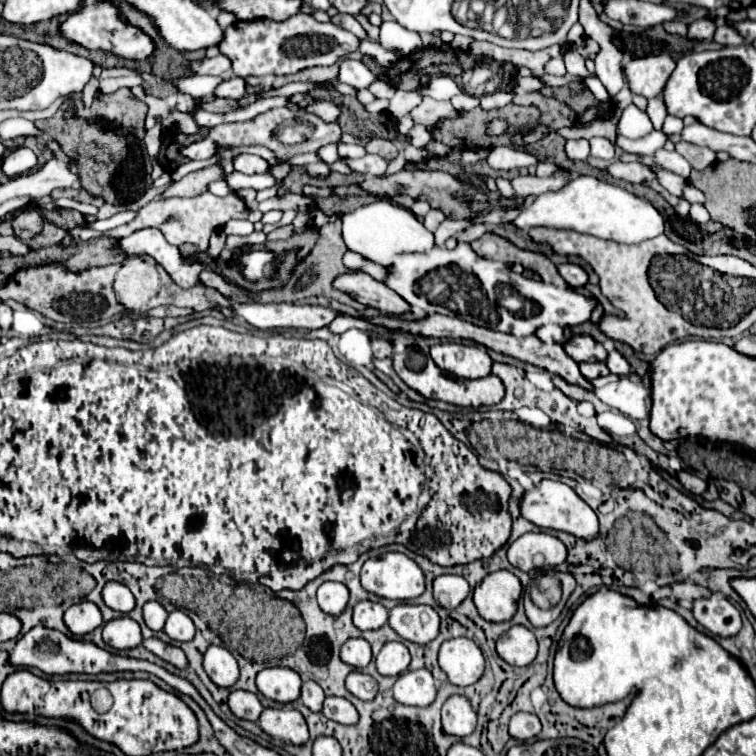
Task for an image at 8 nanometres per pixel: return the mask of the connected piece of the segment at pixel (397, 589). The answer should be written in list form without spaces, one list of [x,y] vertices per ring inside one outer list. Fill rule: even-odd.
[[[388,552],[380,558],[370,558],[362,566],[362,586],[364,590],[380,596],[380,598],[392,598],[392,600],[412,600],[418,598],[424,592],[424,574],[420,566],[410,560],[406,554],[400,552]]]

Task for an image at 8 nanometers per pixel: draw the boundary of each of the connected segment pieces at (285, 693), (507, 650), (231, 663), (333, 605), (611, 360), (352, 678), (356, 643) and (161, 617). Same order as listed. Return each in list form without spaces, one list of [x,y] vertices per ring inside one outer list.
[[[266,668],[256,676],[258,690],[280,704],[288,704],[300,698],[300,676],[290,668]]]
[[[512,626],[498,638],[496,652],[510,666],[528,666],[536,658],[538,642],[528,628]]]
[[[210,646],[204,654],[204,670],[220,688],[232,688],[238,680],[238,664],[228,648]]]
[[[324,582],[318,588],[318,604],[326,614],[342,614],[348,604],[348,588],[340,582]]]
[[[612,350],[608,354],[606,364],[608,364],[608,368],[610,368],[612,374],[618,374],[618,376],[628,376],[630,374],[630,364],[626,362],[626,358],[618,350]]]
[[[358,670],[348,674],[346,688],[360,700],[374,700],[374,696],[378,694],[378,682],[372,676]]]
[[[350,638],[340,648],[340,660],[348,666],[354,666],[354,668],[368,666],[368,662],[372,660],[370,644],[364,638]]]
[[[146,602],[144,606],[144,622],[150,630],[158,632],[164,628],[164,622],[166,622],[166,616],[168,612],[162,608],[162,604],[158,602]]]

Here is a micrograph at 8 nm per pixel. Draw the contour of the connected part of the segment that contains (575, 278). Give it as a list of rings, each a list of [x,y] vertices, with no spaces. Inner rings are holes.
[[[560,264],[560,266],[558,266],[558,272],[560,272],[560,276],[568,282],[568,286],[572,286],[572,288],[584,286],[584,284],[588,282],[586,272],[584,272],[580,266],[576,266],[576,264]]]

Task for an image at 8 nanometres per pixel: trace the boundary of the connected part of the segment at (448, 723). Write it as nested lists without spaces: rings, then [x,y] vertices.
[[[450,696],[442,706],[442,728],[446,734],[464,738],[476,728],[476,712],[464,696]]]

